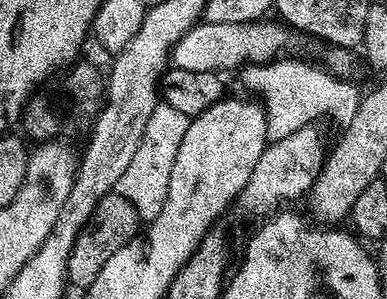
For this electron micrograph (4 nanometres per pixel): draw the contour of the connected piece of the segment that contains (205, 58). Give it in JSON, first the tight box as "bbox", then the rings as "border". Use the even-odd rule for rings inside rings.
{"bbox":[170,22,289,74],"border":[[[200,22],[194,24],[171,47],[170,63],[181,70],[201,70],[202,72],[218,72],[220,74],[227,74],[230,68],[239,70],[244,66],[270,65],[280,59],[279,52],[286,50],[289,32],[282,23],[265,23],[267,22],[254,24],[222,24],[221,22],[208,24]]]}

